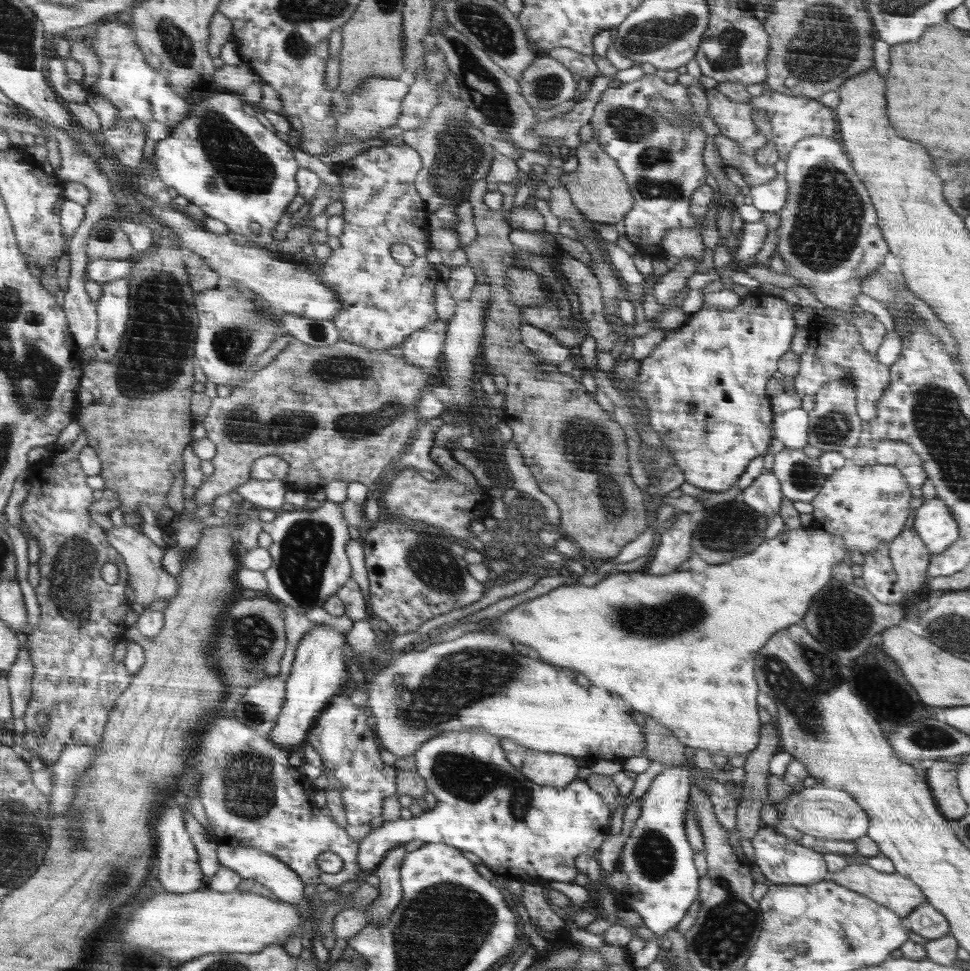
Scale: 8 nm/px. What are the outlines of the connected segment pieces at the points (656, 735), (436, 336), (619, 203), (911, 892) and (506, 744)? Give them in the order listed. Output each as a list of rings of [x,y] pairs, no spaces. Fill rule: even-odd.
[[[646,715],[646,746],[643,756],[661,762],[664,768],[686,763],[686,745],[682,744],[666,725],[662,725]]]
[[[438,319],[414,333],[400,346],[401,356],[419,368],[436,367],[445,344],[446,322],[446,319]]]
[[[596,139],[581,144],[576,149],[578,167],[572,172],[563,172],[560,176],[560,183],[568,189],[572,203],[596,225],[600,223],[615,225],[617,222],[622,222],[624,216],[632,210],[634,197],[630,194],[626,179],[618,168],[616,159],[606,153]]]
[[[848,864],[843,870],[829,874],[826,880],[841,884],[841,886],[848,887],[849,890],[856,891],[857,894],[865,895],[866,898],[881,903],[882,906],[889,907],[902,919],[905,919],[906,916],[922,906],[924,902],[927,902],[926,895],[910,878],[897,873],[876,871],[874,867],[868,866],[868,864]]]
[[[502,737],[500,740],[506,758],[538,785],[566,787],[578,778],[580,766],[570,755],[534,750],[510,738]]]

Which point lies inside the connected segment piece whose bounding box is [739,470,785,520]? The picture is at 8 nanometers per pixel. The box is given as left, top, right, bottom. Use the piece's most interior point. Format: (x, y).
(765, 496)

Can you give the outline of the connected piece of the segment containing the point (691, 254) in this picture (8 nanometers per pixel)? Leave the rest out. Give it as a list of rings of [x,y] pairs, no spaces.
[[[690,228],[666,230],[665,238],[662,238],[662,248],[670,256],[676,256],[679,259],[694,258],[696,262],[702,262],[704,245],[698,230],[690,230]]]

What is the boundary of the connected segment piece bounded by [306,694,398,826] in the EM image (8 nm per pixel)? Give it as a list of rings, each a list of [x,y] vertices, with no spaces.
[[[337,694],[317,717],[306,743],[320,754],[323,767],[330,768],[332,776],[340,782],[348,825],[370,824],[373,818],[382,815],[385,798],[398,794],[397,766],[386,762],[386,747],[376,733],[369,708]]]

